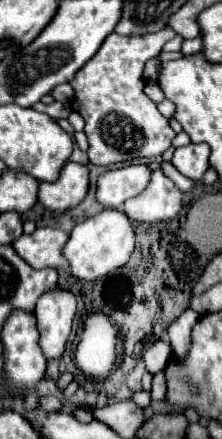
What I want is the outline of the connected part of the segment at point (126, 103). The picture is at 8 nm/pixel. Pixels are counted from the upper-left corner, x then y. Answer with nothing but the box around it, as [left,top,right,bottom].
[71,27,175,165]

